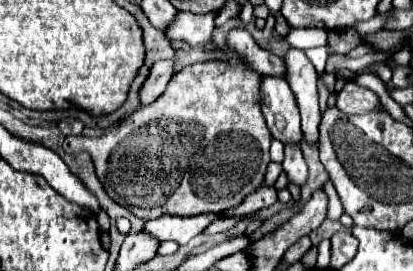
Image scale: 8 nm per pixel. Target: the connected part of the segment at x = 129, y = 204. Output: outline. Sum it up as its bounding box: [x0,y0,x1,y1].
[84,61,272,219]

